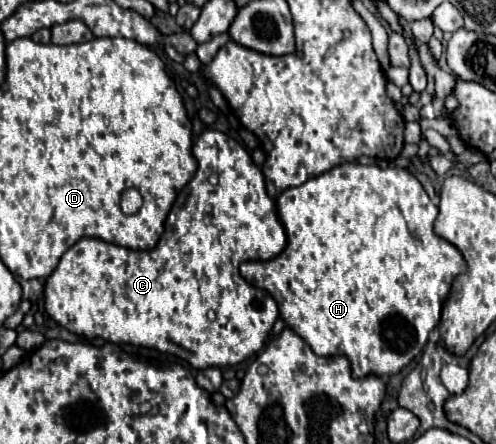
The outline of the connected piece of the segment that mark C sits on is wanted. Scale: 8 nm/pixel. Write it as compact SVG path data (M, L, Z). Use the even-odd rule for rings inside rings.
M207 128L194 143L194 157L198 161L198 171L192 177L192 181L180 191L178 199L174 201L174 205L168 213L168 219L166 219L166 229L164 229L158 245L152 251L132 251L132 249L126 249L126 247L118 247L114 243L84 237L62 255L58 267L46 277L46 283L44 283L44 309L58 325L62 325L68 331L72 331L76 335L82 335L86 339L100 337L100 339L106 339L106 341L112 341L112 343L130 343L130 345L152 347L152 349L158 349L160 353L168 353L168 355L174 355L174 357L186 361L194 369L208 369L208 367L214 367L214 365L216 367L236 365L236 363L242 363L244 359L252 357L254 353L258 353L264 347L264 343L266 343L266 339L272 331L272 325L278 319L278 305L264 291L250 287L242 279L238 267L244 261L268 261L268 259L282 253L282 249L286 245L286 233L284 233L284 227L280 225L280 219L276 215L276 203L274 203L274 199L268 197L268 193L264 189L264 175L252 163L248 151L240 143L230 139L228 135ZM208 311L214 311L216 317L208 319Z

